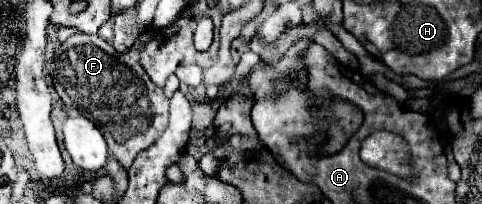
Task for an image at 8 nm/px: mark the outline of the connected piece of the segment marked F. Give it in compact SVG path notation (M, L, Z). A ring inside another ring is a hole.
M75 33L63 41L53 55L51 79L57 95L67 107L77 109L97 125L109 145L109 155L115 157L123 169L129 169L135 157L159 139L167 121L169 101L163 89L153 85L139 65L139 49L149 37L149 33L143 33L143 37L121 55L99 35Z

